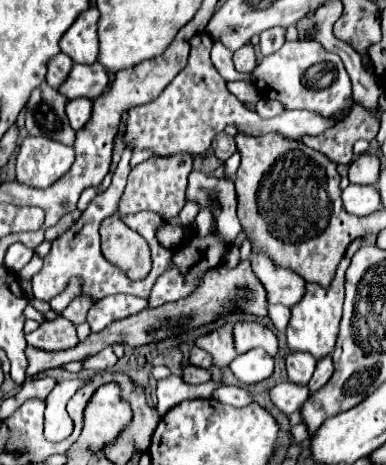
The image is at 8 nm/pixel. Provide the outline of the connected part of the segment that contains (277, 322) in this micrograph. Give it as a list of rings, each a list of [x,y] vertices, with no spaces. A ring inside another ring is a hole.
[[[268,305],[268,317],[276,329],[284,331],[290,321],[290,309],[284,305]]]

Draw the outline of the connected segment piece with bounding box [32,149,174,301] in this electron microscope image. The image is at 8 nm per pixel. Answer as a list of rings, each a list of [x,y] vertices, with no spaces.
[[[124,149],[122,153],[122,159],[116,167],[116,171],[112,173],[112,183],[110,187],[104,191],[104,193],[98,193],[92,203],[88,205],[88,209],[80,215],[80,219],[66,231],[62,233],[58,239],[52,241],[52,249],[50,253],[44,257],[44,267],[40,269],[40,273],[36,273],[32,277],[32,291],[34,291],[34,297],[36,299],[44,299],[44,301],[50,301],[52,297],[56,297],[68,283],[70,277],[78,275],[82,277],[84,281],[84,293],[92,295],[94,299],[102,299],[102,297],[108,297],[108,295],[116,295],[116,293],[130,293],[130,295],[136,295],[136,297],[148,297],[156,279],[168,271],[172,267],[172,257],[174,257],[174,251],[172,249],[166,249],[160,245],[156,233],[158,229],[164,225],[164,223],[126,223],[130,225],[130,229],[134,229],[136,233],[140,233],[146,241],[148,241],[148,247],[150,247],[150,253],[152,253],[152,271],[148,273],[148,277],[140,279],[140,281],[132,281],[124,275],[124,271],[116,265],[110,265],[108,259],[102,255],[102,247],[100,247],[100,235],[98,235],[98,229],[100,229],[100,223],[104,217],[112,215],[116,205],[118,205],[118,199],[122,195],[122,189],[126,185],[126,177],[130,173],[130,155],[132,151],[130,149]]]

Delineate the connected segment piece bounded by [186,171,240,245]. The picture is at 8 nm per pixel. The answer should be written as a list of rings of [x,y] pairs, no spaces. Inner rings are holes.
[[[192,171],[188,177],[186,201],[196,201],[200,209],[210,209],[212,215],[216,215],[216,233],[226,245],[234,245],[240,223],[236,217],[236,193],[230,181]]]

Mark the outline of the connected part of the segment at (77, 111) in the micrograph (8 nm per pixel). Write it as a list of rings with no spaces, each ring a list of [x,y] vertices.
[[[72,99],[68,105],[66,105],[66,115],[70,119],[70,125],[72,129],[82,129],[88,119],[92,117],[92,101],[90,99]]]

